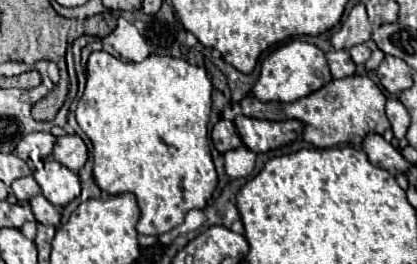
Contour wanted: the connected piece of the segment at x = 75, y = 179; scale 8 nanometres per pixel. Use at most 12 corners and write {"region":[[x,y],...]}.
{"region":[[51,156],[35,166],[43,196],[65,206],[81,194],[79,176]]}

